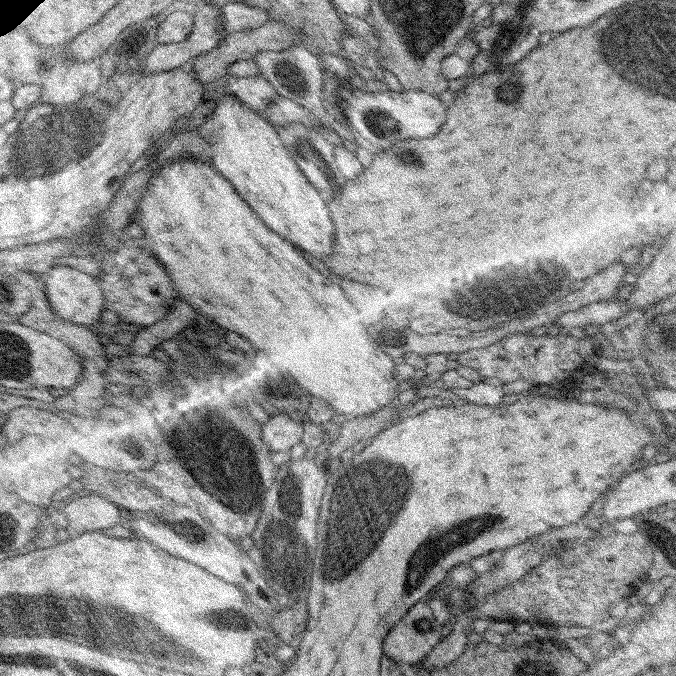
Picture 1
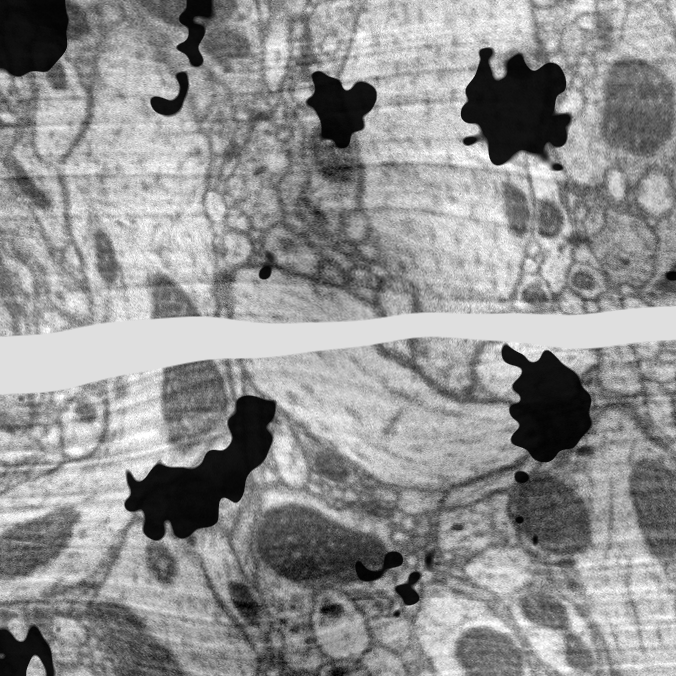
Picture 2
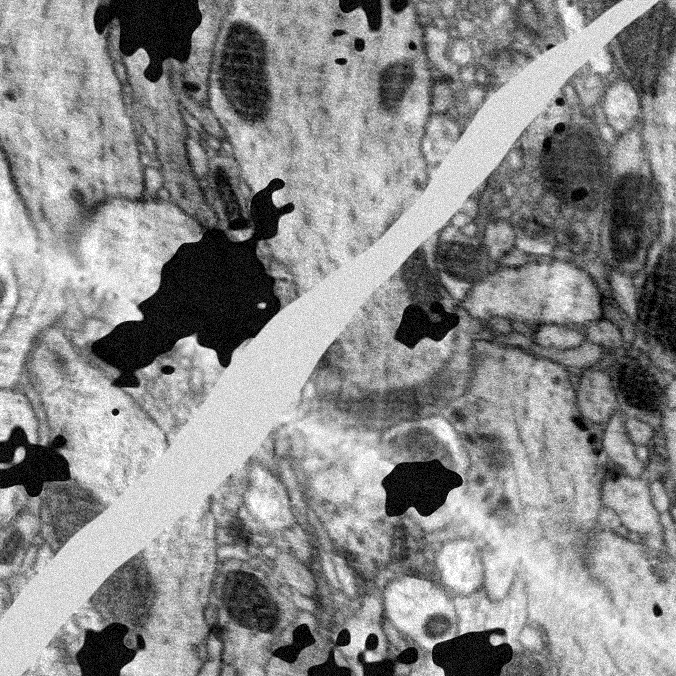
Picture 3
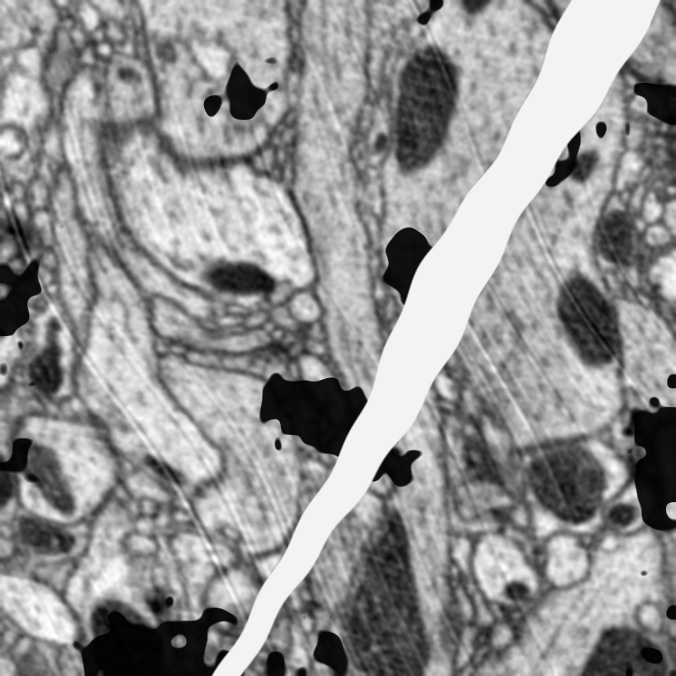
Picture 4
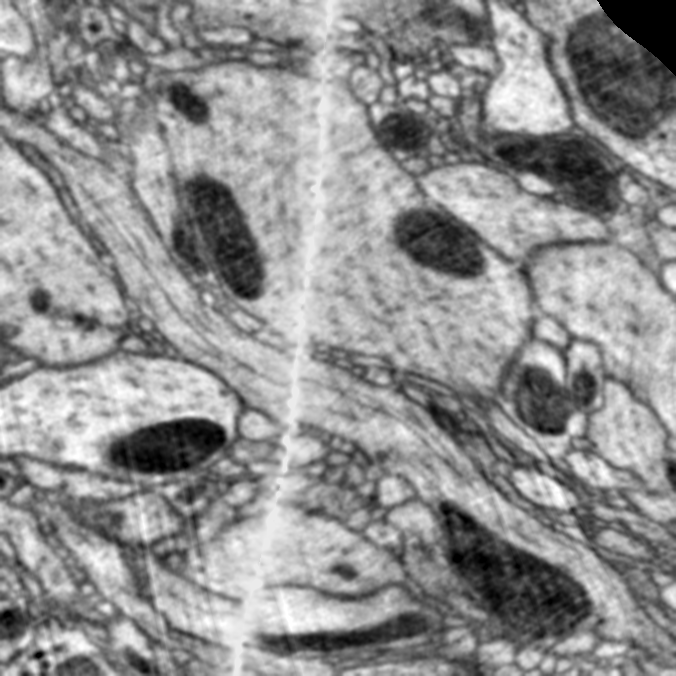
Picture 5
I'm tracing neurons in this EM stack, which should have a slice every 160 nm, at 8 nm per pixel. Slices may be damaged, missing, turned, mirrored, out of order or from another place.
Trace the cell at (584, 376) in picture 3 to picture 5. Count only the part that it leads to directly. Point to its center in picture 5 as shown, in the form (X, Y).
(668, 243)

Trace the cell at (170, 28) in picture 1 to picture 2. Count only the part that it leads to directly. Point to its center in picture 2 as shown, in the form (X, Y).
(654, 370)

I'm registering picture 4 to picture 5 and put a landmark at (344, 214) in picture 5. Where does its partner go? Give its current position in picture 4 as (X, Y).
(540, 246)

